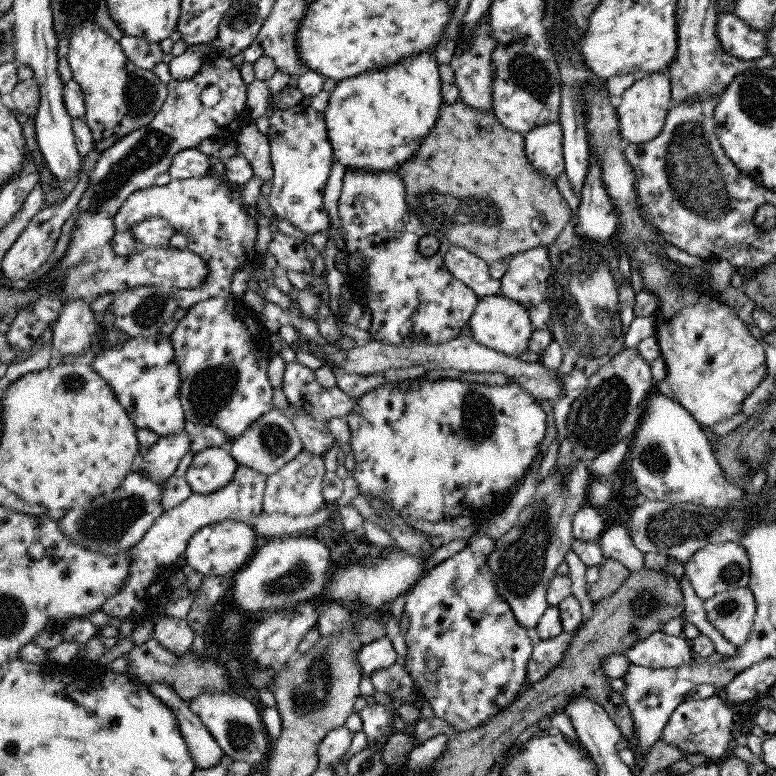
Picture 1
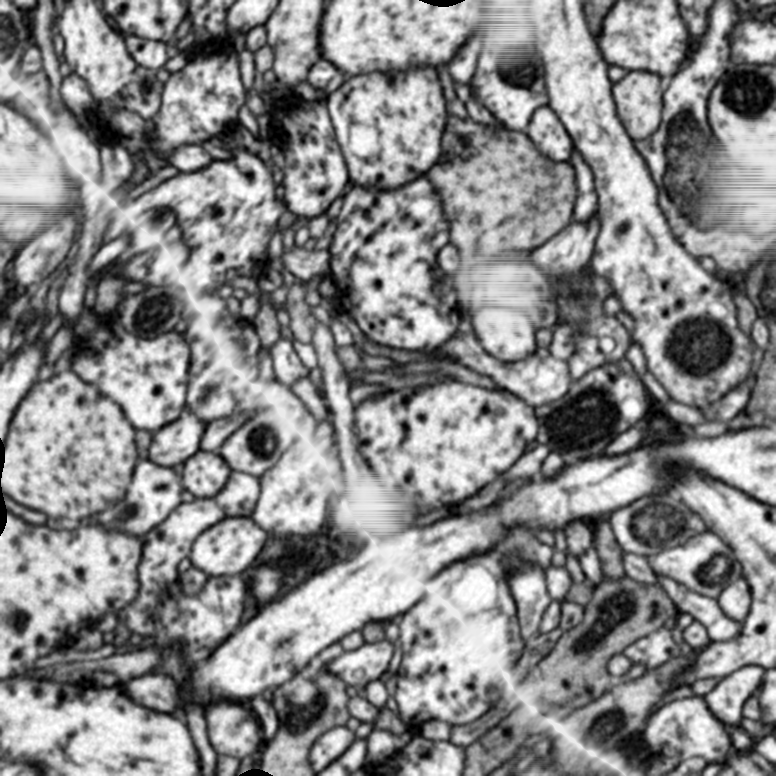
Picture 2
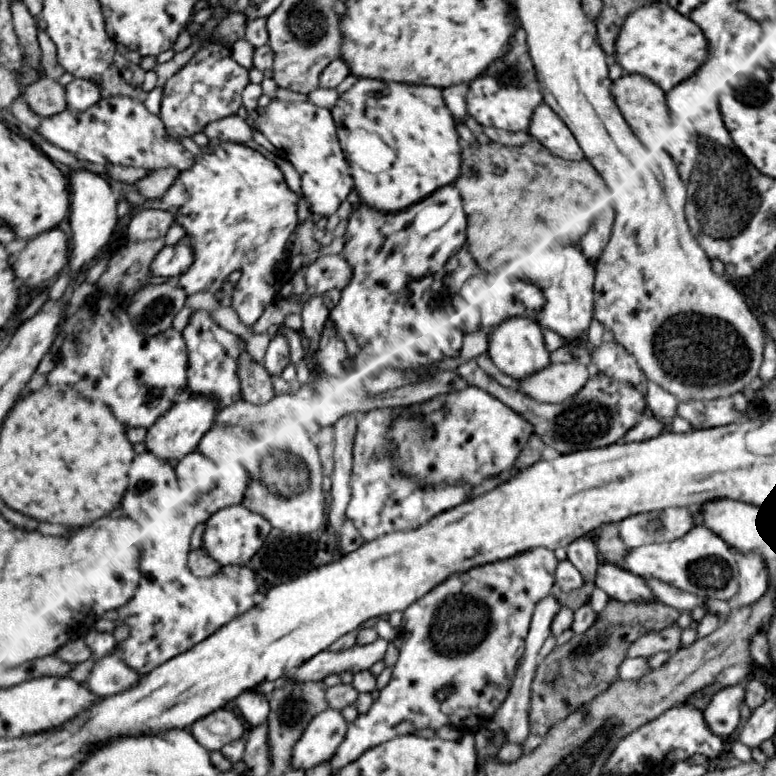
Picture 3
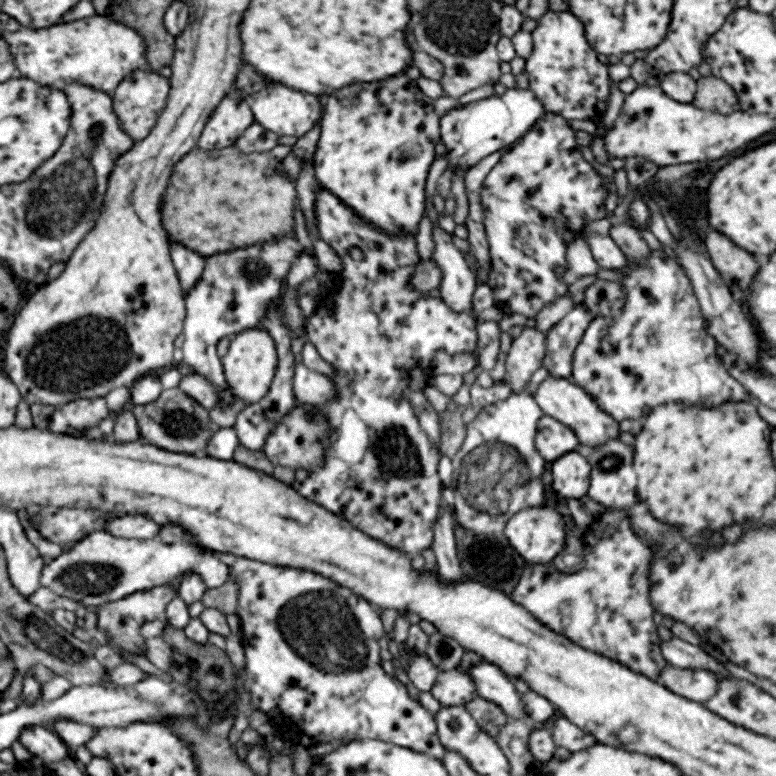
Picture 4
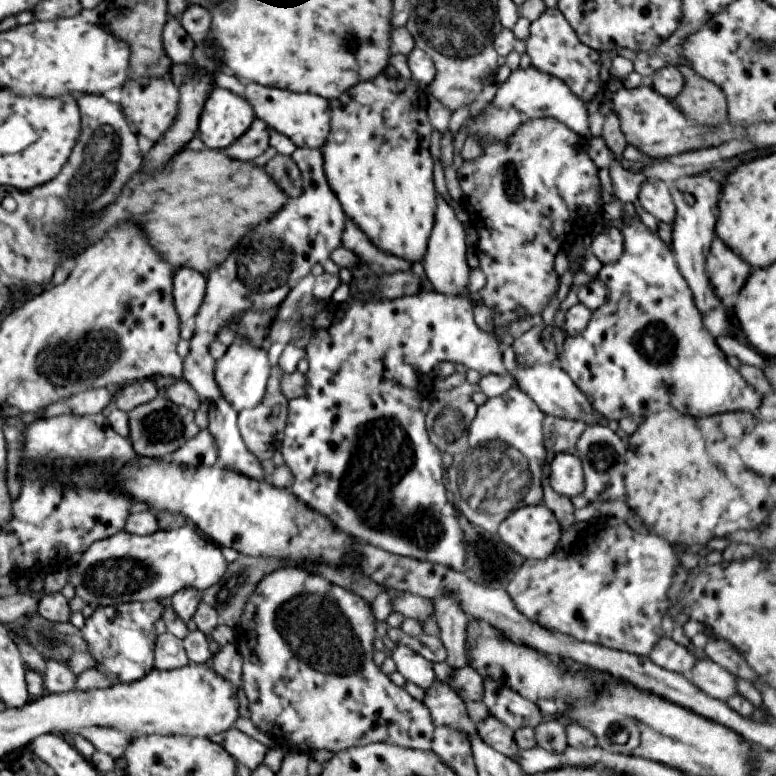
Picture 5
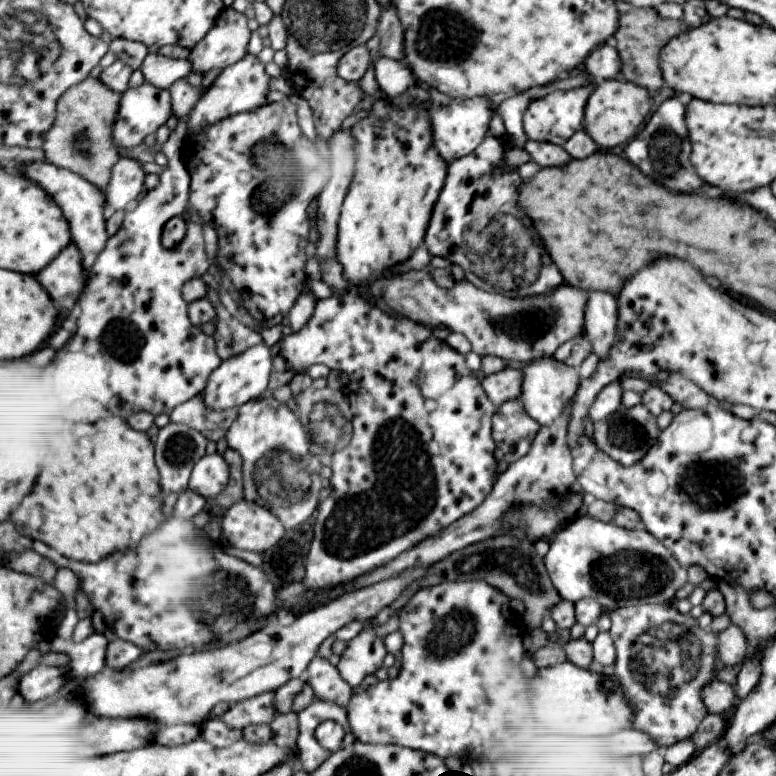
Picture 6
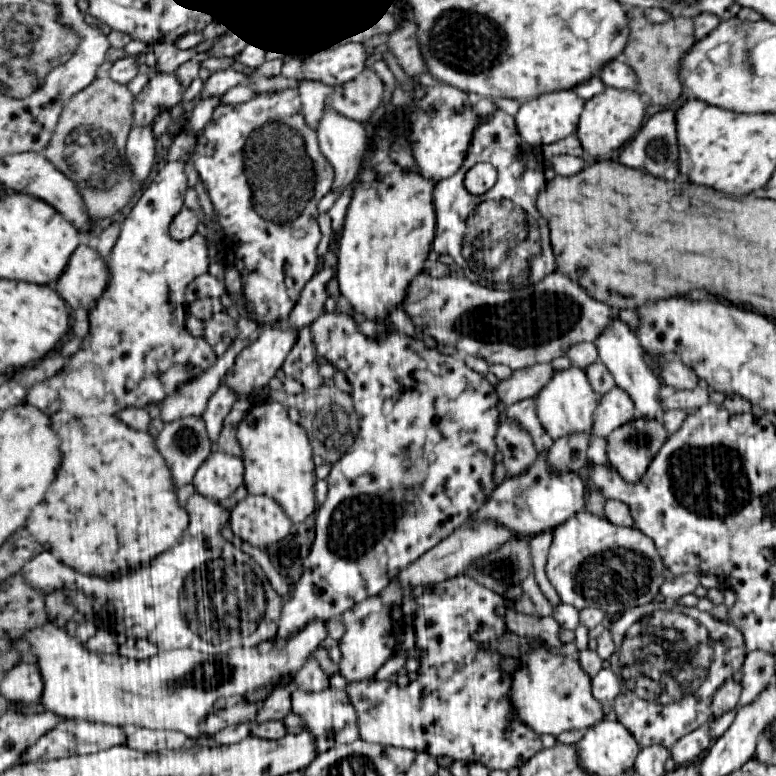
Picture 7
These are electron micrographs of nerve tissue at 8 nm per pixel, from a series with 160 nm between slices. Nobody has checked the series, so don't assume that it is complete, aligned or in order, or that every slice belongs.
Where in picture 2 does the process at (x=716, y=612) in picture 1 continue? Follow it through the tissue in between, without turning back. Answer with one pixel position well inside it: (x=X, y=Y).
(x=736, y=600)

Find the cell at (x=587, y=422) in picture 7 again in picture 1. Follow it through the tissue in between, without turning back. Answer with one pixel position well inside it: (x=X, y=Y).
(x=501, y=323)

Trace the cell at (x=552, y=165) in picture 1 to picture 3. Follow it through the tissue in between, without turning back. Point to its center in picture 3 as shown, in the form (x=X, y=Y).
(x=547, y=126)

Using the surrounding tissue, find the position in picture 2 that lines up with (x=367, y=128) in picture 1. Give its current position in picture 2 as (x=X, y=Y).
(x=364, y=124)

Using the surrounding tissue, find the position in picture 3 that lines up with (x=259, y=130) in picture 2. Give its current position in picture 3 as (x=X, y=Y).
(x=258, y=137)

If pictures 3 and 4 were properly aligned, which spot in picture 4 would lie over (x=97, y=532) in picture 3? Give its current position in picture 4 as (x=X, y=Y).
(x=674, y=529)

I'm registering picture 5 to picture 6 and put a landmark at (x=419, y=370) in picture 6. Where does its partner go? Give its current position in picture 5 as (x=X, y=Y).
(x=356, y=370)

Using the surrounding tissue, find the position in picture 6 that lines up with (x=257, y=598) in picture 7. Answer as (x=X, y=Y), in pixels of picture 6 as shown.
(x=257, y=598)

